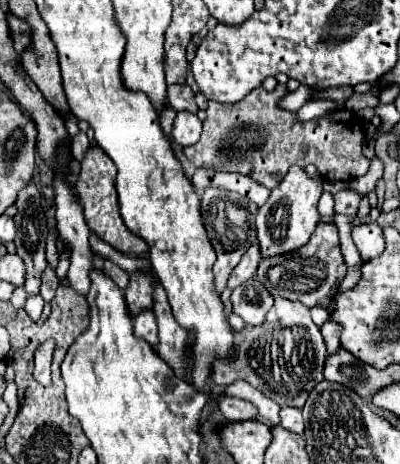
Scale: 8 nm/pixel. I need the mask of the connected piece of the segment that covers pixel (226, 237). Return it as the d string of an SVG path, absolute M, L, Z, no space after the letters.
M208 186L202 194L202 220L204 228L208 232L208 238L218 254L218 260L214 264L214 278L216 278L216 290L222 292L226 288L228 276L232 268L240 262L240 258L246 254L246 250L256 242L254 234L254 218L258 214L258 206L236 192L222 190L222 188L212 188Z

